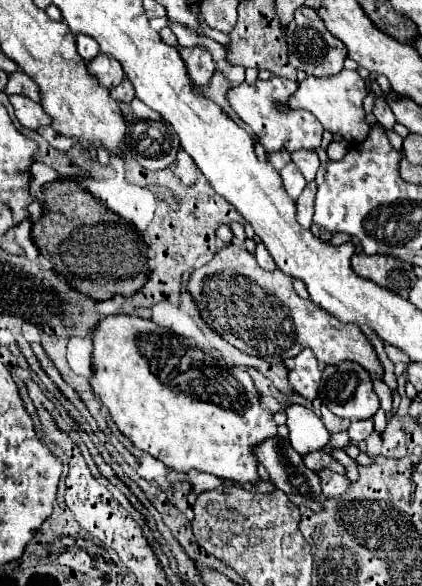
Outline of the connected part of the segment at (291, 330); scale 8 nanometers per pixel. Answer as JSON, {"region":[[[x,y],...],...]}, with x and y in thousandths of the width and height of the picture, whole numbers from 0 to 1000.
{"region":[[[559,415],[526,422],[502,445],[469,462],[469,473],[445,476],[441,493],[483,551],[583,606],[621,609],[640,619],[668,619],[730,592],[749,602],[758,619],[796,623],[825,613],[853,619],[877,637],[905,640],[891,599],[853,558],[815,555],[749,517],[711,510],[697,497],[692,473],[664,459],[621,459],[607,449],[607,439]]]}

